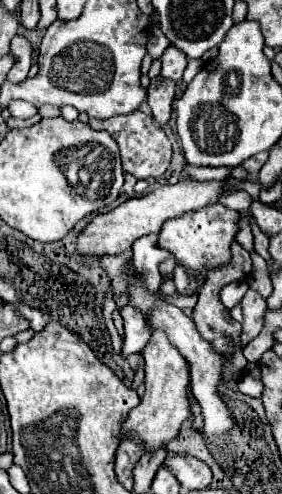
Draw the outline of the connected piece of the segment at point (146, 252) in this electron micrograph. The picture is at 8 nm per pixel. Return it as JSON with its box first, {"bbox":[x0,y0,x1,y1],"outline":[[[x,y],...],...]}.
{"bbox":[133,234,169,294],"outline":[[[147,234],[133,244],[133,266],[141,274],[143,288],[151,294],[161,288],[159,264],[169,256],[167,250],[157,246],[157,238],[157,234]]]}

